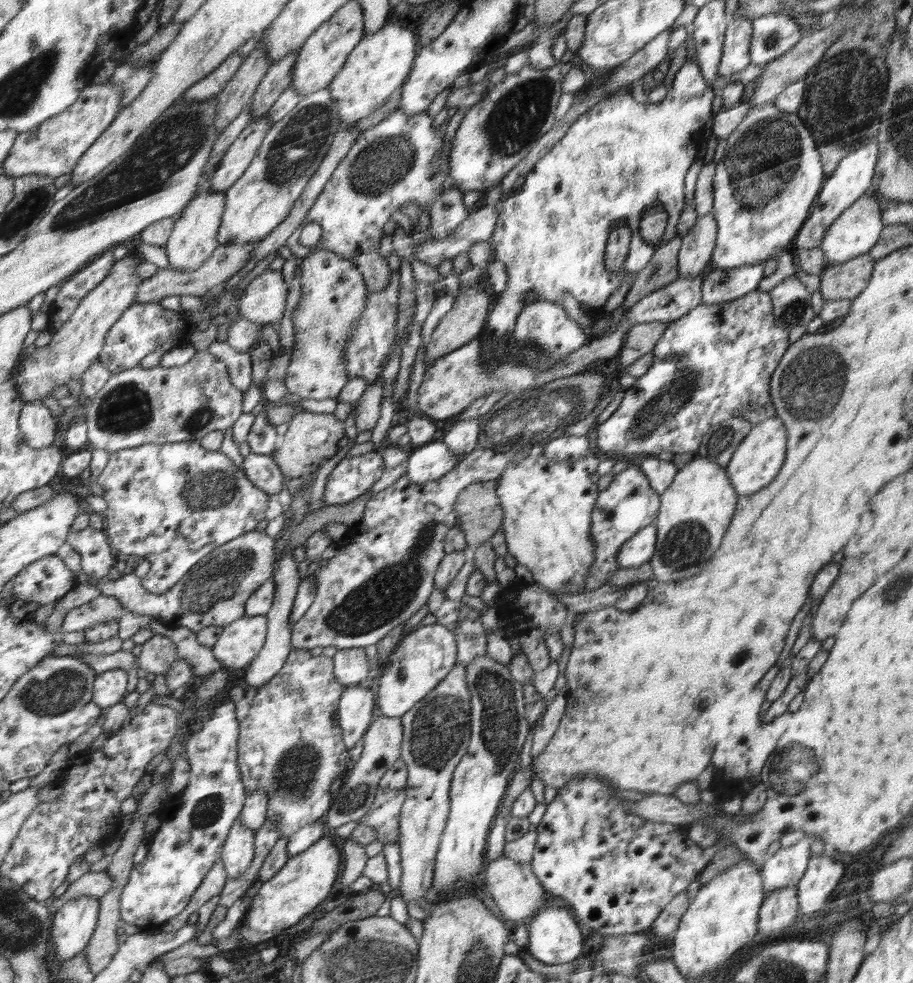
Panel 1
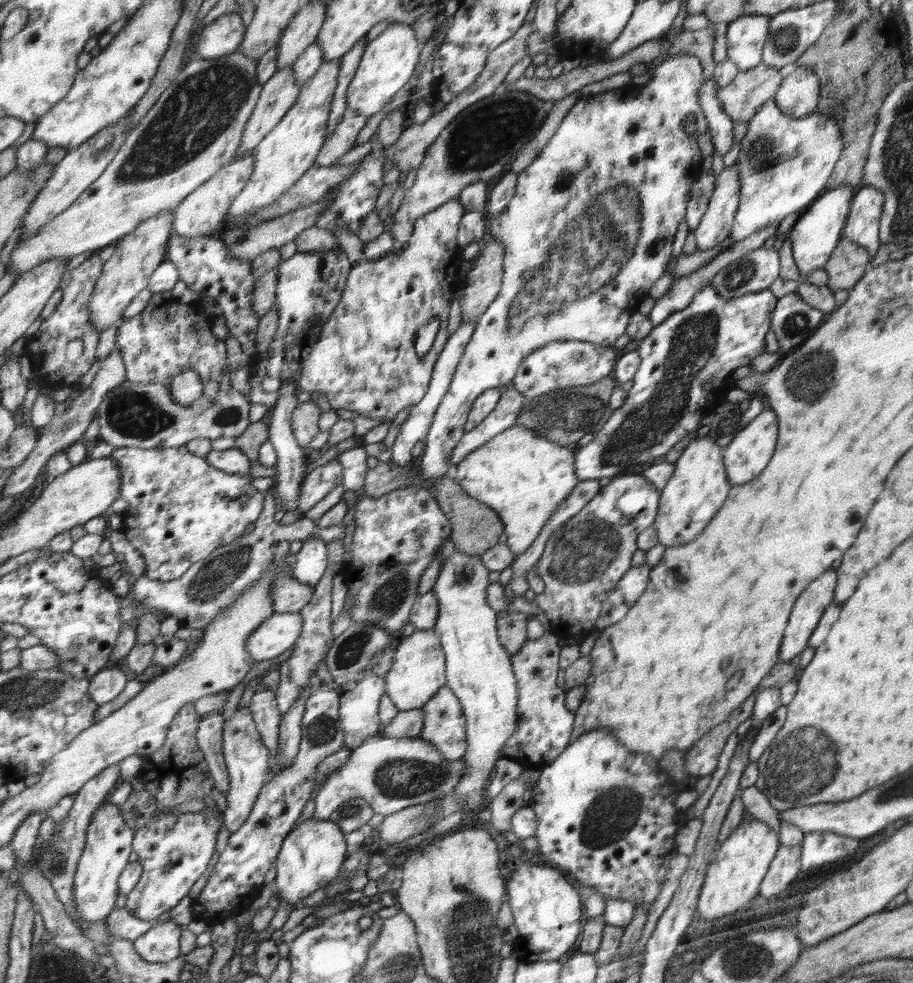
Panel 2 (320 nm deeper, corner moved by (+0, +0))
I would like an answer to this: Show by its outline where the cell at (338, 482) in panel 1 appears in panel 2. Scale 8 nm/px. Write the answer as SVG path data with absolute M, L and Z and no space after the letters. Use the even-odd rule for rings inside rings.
M337 459L313 469L301 484L297 510L305 513L318 504L338 483L342 483L342 465Z

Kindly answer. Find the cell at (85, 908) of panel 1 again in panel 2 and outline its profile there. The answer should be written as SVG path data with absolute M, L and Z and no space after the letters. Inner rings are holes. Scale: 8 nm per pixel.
M107 801L100 805L87 832L87 847L83 852L75 882L75 899L83 917L90 922L108 918L116 907L120 890L120 879L131 864L130 854L134 850L136 831L128 826L122 807Z

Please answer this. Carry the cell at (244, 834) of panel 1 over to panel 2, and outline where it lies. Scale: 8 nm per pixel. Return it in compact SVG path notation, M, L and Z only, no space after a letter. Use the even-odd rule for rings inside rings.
M236 709L234 714L225 720L221 733L225 767L230 777L230 788L225 795L227 807L223 812L224 825L232 834L240 826L244 826L251 816L260 789L266 784L268 770L270 770L270 751L259 734L250 709Z

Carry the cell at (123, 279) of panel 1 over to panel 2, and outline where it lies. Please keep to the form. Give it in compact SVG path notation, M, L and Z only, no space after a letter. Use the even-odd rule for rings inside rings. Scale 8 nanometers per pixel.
M172 212L158 213L136 226L135 231L117 243L115 253L105 262L103 276L100 277L92 299L91 309L94 314L92 325L96 325L100 332L114 324L119 325L126 308L132 304L138 292L147 288L150 275L159 268L166 256L166 242L172 234L172 227Z

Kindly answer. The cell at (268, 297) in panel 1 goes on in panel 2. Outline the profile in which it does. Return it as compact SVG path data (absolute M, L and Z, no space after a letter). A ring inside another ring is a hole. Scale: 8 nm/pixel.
M343 249L339 252L296 252L293 257L282 260L274 304L278 307L279 319L274 339L268 348L270 354L266 375L284 380L302 372L303 362L310 356L310 348L318 342L316 339L323 325L342 300L351 267Z

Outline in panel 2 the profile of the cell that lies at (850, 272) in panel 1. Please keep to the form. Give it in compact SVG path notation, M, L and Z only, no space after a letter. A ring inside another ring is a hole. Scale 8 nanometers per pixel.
M847 239L840 241L834 254L823 269L829 276L827 286L833 292L848 290L858 284L870 267L872 256L860 243Z

